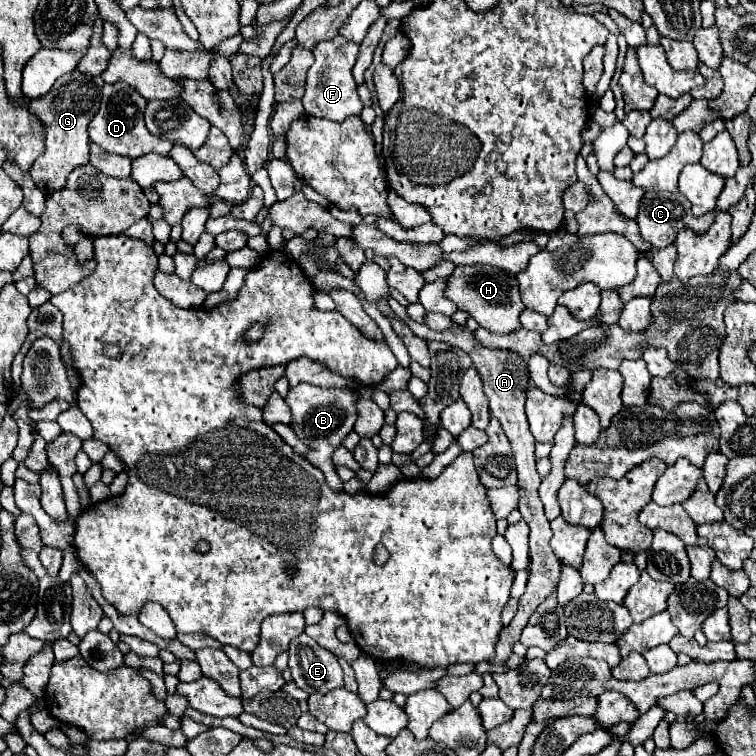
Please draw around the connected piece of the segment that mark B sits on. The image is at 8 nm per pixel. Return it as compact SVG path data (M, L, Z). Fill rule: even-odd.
M298 384L296 388L290 388L286 396L286 404L292 412L292 424L290 428L296 432L296 436L308 446L308 462L316 464L332 490L342 490L342 480L338 478L336 470L332 466L332 454L342 444L344 436L352 430L356 420L356 398L358 394L340 390L340 388L318 388L314 384Z

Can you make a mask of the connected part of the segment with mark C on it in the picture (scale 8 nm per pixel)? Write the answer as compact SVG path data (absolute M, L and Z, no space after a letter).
M646 192L644 198L640 200L640 212L638 212L638 226L642 238L652 246L652 248L666 248L674 244L678 232L682 228L692 228L694 232L704 232L712 224L712 212L700 218L694 218L690 212L688 200L680 192Z

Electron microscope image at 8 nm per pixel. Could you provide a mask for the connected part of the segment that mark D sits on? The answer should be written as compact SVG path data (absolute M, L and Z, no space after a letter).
M124 82L106 84L102 88L102 106L100 106L98 114L92 118L90 128L88 128L90 140L94 144L102 146L108 154L128 156L130 160L134 160L138 156L146 156L150 152L156 152L160 156L170 156L174 142L170 142L166 138L156 138L148 132L148 128L144 126L144 108L146 108L146 100L132 86L128 86Z

